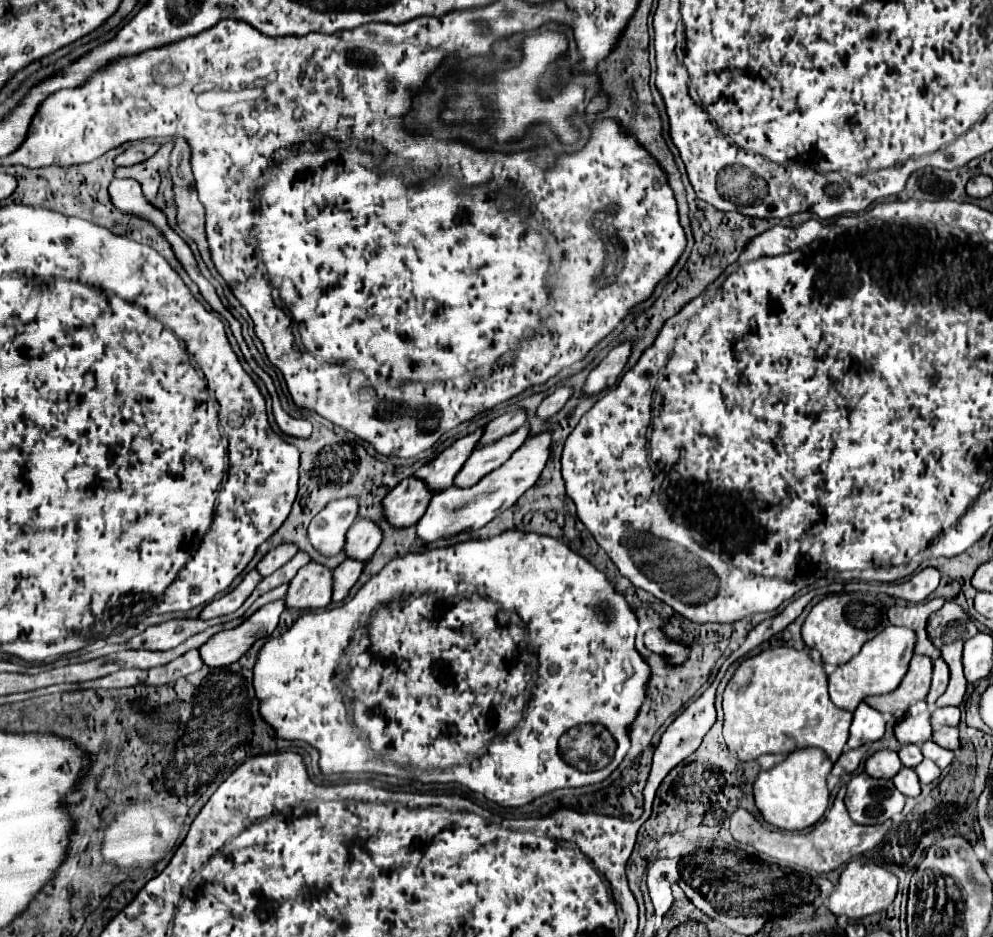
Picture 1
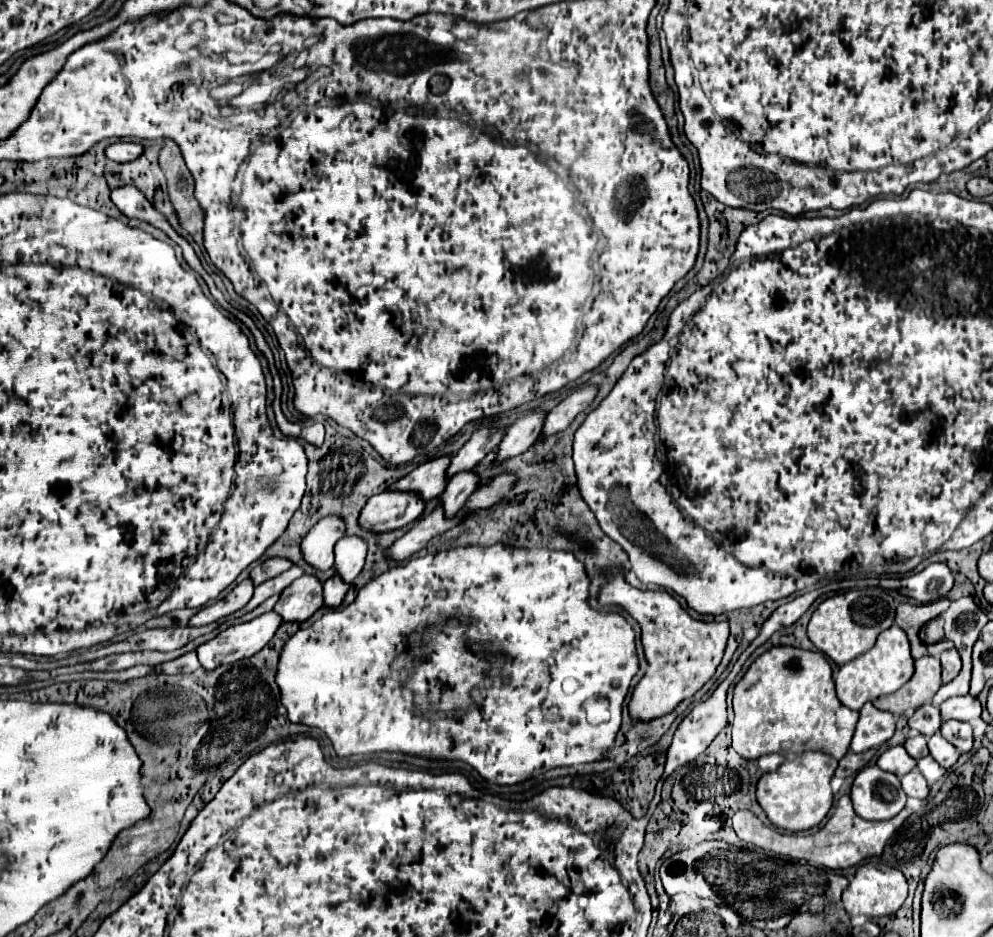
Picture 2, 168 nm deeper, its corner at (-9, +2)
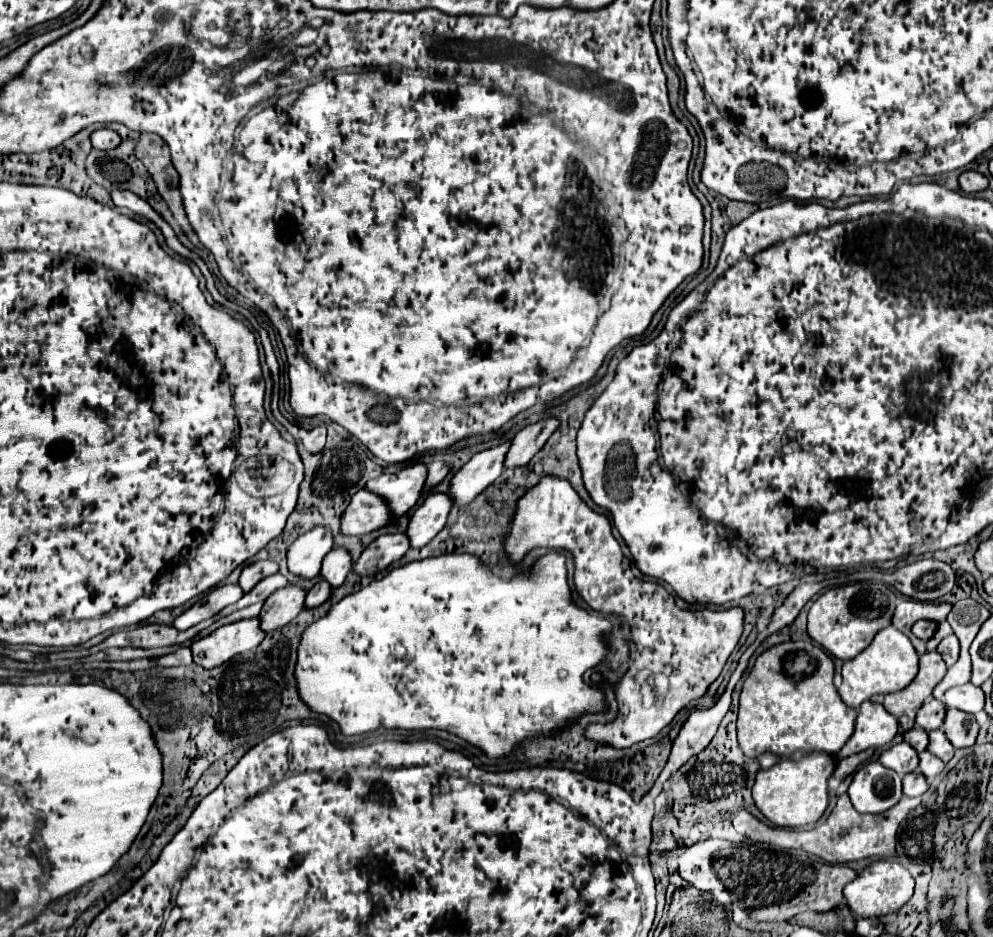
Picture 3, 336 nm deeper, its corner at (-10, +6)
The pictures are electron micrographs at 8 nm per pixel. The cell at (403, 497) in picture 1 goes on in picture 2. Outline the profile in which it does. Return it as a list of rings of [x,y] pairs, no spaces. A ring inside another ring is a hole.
[[[392,492],[370,496],[360,510],[360,526],[370,532],[388,532],[414,522],[424,510],[424,502],[412,492]]]

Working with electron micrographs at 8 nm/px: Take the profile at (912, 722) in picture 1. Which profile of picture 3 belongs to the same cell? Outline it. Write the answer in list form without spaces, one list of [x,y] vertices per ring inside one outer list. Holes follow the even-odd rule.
[[[929,698],[929,700],[917,710],[915,722],[917,722],[923,730],[931,732],[931,730],[937,730],[937,728],[943,724],[945,712],[947,712],[947,708],[945,708],[943,702],[939,702],[939,700],[935,700],[935,698]]]

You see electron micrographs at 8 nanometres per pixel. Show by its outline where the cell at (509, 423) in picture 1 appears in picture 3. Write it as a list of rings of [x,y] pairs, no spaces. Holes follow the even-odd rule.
[[[445,462],[429,464],[429,476],[427,476],[427,482],[425,482],[425,490],[437,486],[449,472],[451,472],[451,466],[447,466]]]

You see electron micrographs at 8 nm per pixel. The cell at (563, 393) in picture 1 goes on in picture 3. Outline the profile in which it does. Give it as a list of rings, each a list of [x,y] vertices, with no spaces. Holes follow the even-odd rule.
[[[503,442],[493,450],[475,454],[451,480],[449,496],[455,504],[469,504],[479,492],[493,484],[503,472],[503,462],[511,442]]]

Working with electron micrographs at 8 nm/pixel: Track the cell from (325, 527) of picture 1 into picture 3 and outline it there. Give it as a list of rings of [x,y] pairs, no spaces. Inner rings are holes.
[[[319,526],[305,532],[291,544],[287,552],[289,570],[303,578],[319,576],[321,562],[331,548],[333,548],[333,534],[329,528]]]

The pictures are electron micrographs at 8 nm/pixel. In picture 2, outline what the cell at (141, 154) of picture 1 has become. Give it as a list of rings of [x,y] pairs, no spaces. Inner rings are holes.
[[[114,142],[104,150],[108,160],[116,160],[116,162],[126,162],[126,160],[134,160],[136,156],[142,154],[142,144],[136,142]]]

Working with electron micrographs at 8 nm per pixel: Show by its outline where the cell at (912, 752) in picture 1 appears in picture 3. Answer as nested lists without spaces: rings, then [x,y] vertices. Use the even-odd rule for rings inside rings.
[[[919,726],[911,728],[909,732],[905,732],[905,734],[903,734],[903,738],[905,738],[905,742],[909,742],[917,752],[927,750],[929,740],[927,740],[927,732],[925,732],[923,728],[919,728]]]

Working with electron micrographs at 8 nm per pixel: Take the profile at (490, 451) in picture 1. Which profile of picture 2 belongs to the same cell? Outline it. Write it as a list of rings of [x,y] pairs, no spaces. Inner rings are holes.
[[[466,470],[466,472],[454,474],[450,482],[446,484],[446,490],[440,496],[444,516],[454,518],[464,508],[466,500],[476,490],[476,486],[478,486],[478,476],[474,476],[474,472]]]

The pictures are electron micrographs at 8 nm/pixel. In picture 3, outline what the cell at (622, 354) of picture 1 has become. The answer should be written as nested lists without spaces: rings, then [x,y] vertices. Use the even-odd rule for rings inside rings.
[[[545,416],[543,420],[525,426],[521,432],[515,434],[515,438],[511,440],[511,452],[507,452],[507,460],[505,466],[521,466],[527,464],[549,440],[549,436],[553,434],[553,430],[559,428],[559,420],[553,416]]]

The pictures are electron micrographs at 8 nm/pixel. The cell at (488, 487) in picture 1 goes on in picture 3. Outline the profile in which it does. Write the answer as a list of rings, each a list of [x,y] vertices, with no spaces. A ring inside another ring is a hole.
[[[383,534],[373,540],[353,564],[357,574],[373,574],[389,568],[393,562],[401,560],[409,550],[409,538],[405,534]]]

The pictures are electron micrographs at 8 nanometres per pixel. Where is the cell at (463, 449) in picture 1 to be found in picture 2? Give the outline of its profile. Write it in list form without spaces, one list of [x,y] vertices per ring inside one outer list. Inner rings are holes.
[[[440,456],[434,460],[428,460],[420,464],[416,470],[400,478],[390,490],[398,492],[414,492],[418,494],[424,502],[440,496],[446,486],[446,468],[450,464],[448,456]]]

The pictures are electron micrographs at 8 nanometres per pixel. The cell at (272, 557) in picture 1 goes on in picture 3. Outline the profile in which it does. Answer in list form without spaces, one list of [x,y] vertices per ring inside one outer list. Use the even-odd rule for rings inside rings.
[[[259,560],[259,562],[253,562],[249,566],[243,568],[241,572],[241,578],[239,578],[239,586],[249,592],[257,582],[261,582],[263,578],[271,576],[271,574],[277,574],[279,572],[279,566],[273,562],[273,560]]]

